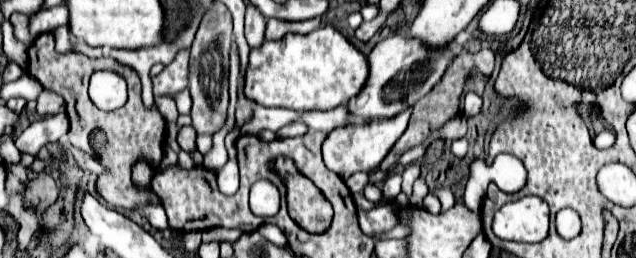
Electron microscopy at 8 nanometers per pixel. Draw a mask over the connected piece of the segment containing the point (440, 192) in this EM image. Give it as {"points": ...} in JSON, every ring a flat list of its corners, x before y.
{"points":[[443,187,430,193,436,195,442,203,443,211,441,211,441,213,446,212,456,203,455,197,450,188]]}

